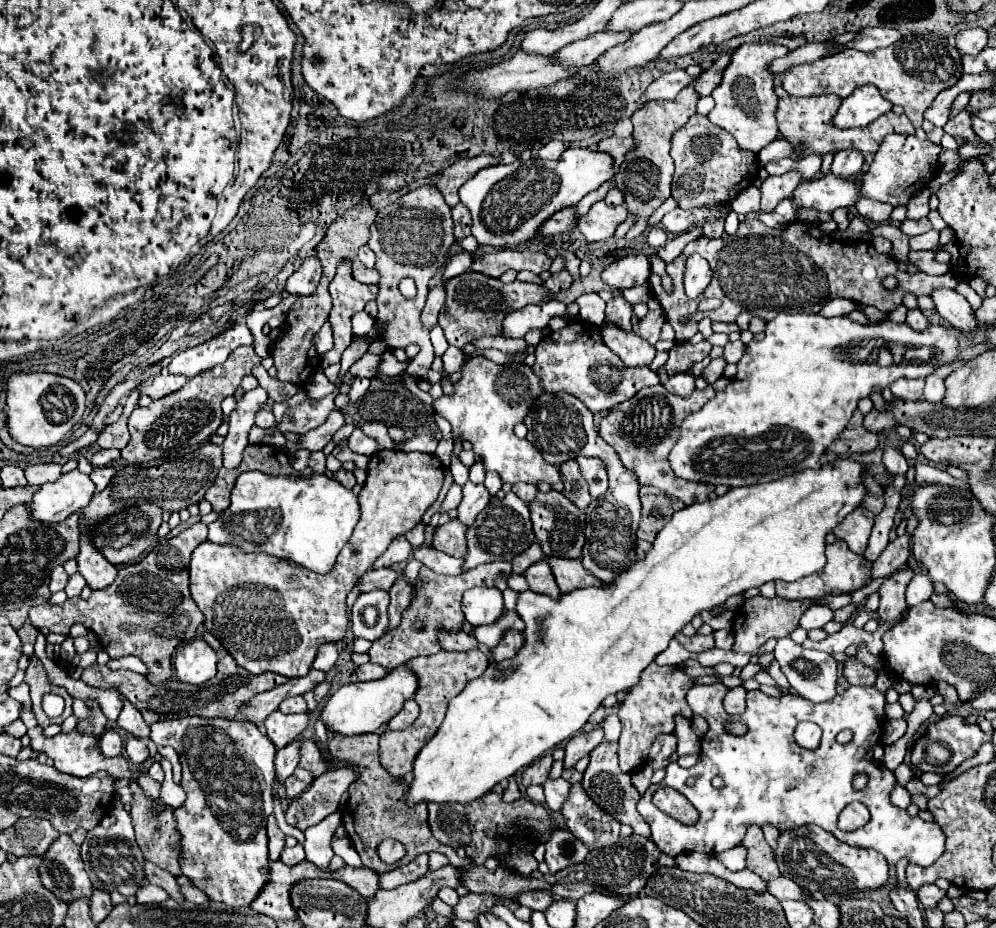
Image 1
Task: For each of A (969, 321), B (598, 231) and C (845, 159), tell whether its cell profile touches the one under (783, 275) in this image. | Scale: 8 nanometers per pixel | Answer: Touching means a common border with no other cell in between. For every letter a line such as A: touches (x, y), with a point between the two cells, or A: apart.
A: touches (942, 287)
B: apart
C: apart

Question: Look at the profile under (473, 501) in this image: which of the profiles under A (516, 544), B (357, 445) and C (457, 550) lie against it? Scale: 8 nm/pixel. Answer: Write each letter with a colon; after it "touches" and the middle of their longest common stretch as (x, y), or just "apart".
A: touches (481, 511)
B: apart
C: touches (462, 523)

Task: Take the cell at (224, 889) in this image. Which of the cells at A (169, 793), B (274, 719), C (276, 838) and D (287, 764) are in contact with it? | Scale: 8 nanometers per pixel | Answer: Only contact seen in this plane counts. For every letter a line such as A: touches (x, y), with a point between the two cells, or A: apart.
A: touches (184, 797)
B: touches (269, 738)
C: touches (267, 837)
D: touches (274, 763)

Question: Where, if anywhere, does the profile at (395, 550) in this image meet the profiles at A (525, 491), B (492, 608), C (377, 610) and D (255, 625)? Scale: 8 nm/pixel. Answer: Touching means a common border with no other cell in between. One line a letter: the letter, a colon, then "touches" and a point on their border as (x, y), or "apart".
A: apart
B: apart
C: apart
D: touches (387, 548)

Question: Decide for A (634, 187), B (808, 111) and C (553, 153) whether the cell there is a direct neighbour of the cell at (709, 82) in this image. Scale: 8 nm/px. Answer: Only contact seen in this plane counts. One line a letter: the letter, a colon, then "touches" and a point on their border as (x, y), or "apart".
A: touches (696, 91)
B: apart
C: apart

